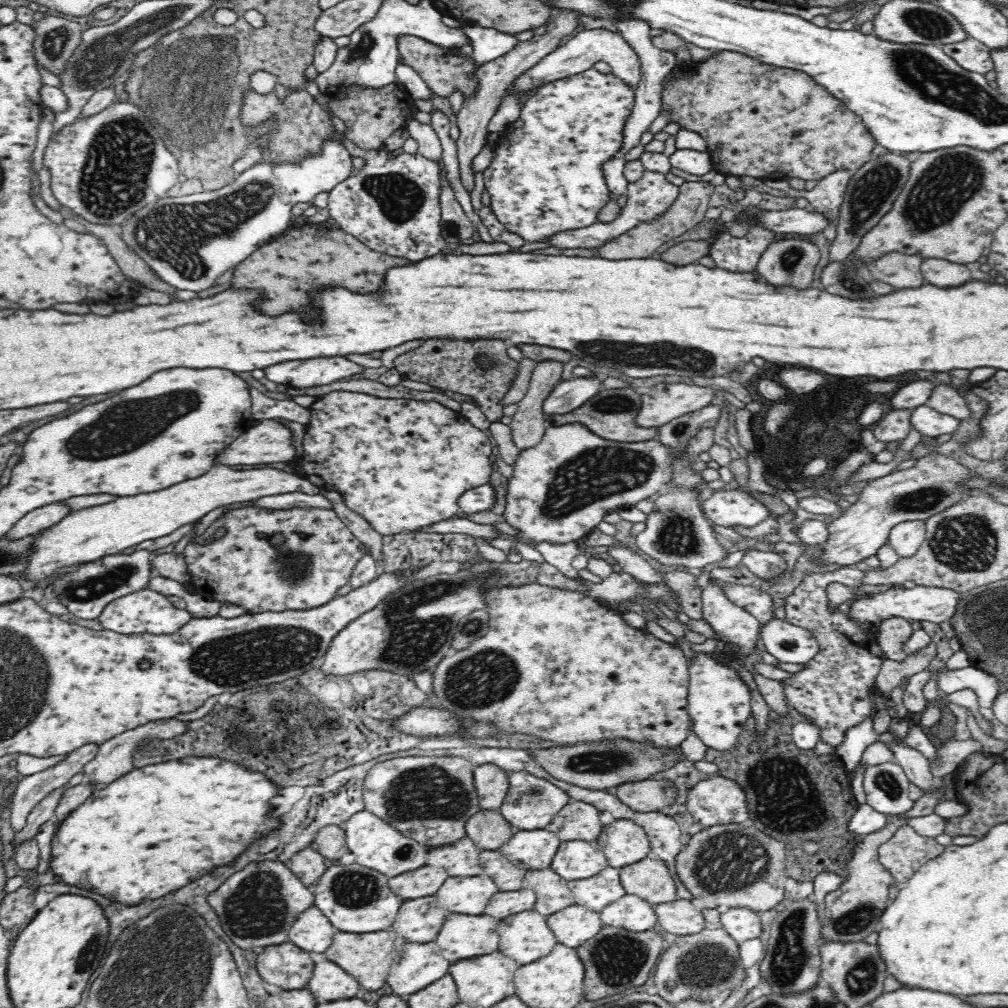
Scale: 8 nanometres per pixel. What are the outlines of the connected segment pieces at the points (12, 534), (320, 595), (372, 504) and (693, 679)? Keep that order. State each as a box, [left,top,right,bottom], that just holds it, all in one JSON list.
[[6,501,71,542],[183,507,366,613],[288,391,495,537],[686,652,752,750]]

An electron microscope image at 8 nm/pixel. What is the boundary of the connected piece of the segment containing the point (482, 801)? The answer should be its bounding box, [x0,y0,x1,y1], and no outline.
[473,764,509,810]

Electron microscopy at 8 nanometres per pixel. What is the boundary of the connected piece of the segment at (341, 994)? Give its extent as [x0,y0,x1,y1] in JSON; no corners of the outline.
[307,953,360,1004]

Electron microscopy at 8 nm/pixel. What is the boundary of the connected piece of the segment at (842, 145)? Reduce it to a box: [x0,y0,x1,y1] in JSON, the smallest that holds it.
[660,51,876,180]

